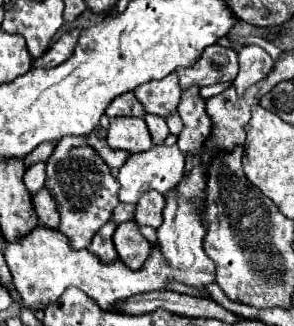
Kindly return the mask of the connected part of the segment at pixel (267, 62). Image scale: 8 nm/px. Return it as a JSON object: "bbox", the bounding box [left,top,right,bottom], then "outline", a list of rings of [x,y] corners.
{"bbox":[233,46,273,94],"outline":[[[243,46],[239,50],[239,74],[233,82],[237,94],[245,94],[245,90],[257,82],[261,82],[263,78],[267,78],[267,74],[273,70],[273,60],[271,56],[259,48],[259,46]]]}

